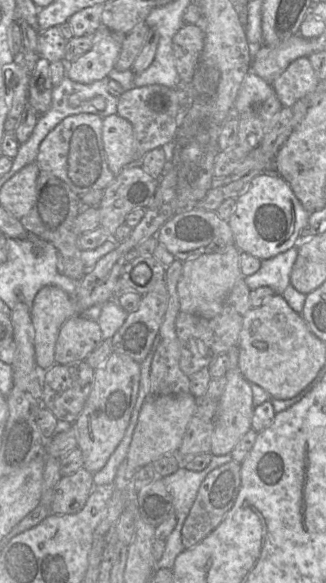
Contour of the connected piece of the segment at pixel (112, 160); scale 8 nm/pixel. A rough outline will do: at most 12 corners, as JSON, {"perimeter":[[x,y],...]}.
{"perimeter":[[104,117],[102,140],[114,175],[136,163],[125,118]]}

